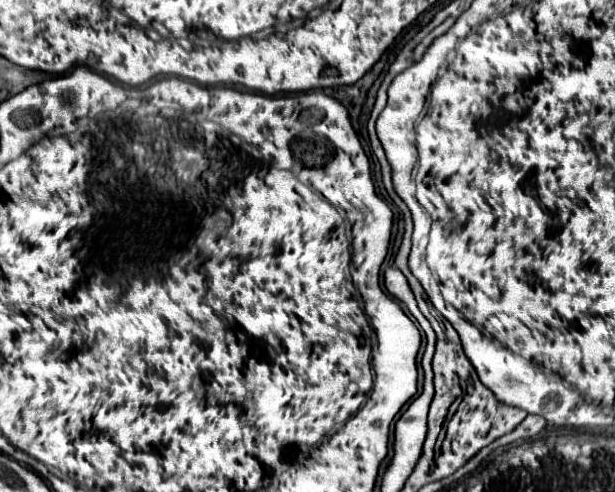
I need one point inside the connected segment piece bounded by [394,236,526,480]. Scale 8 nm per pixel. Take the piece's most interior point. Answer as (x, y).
(480, 419)

